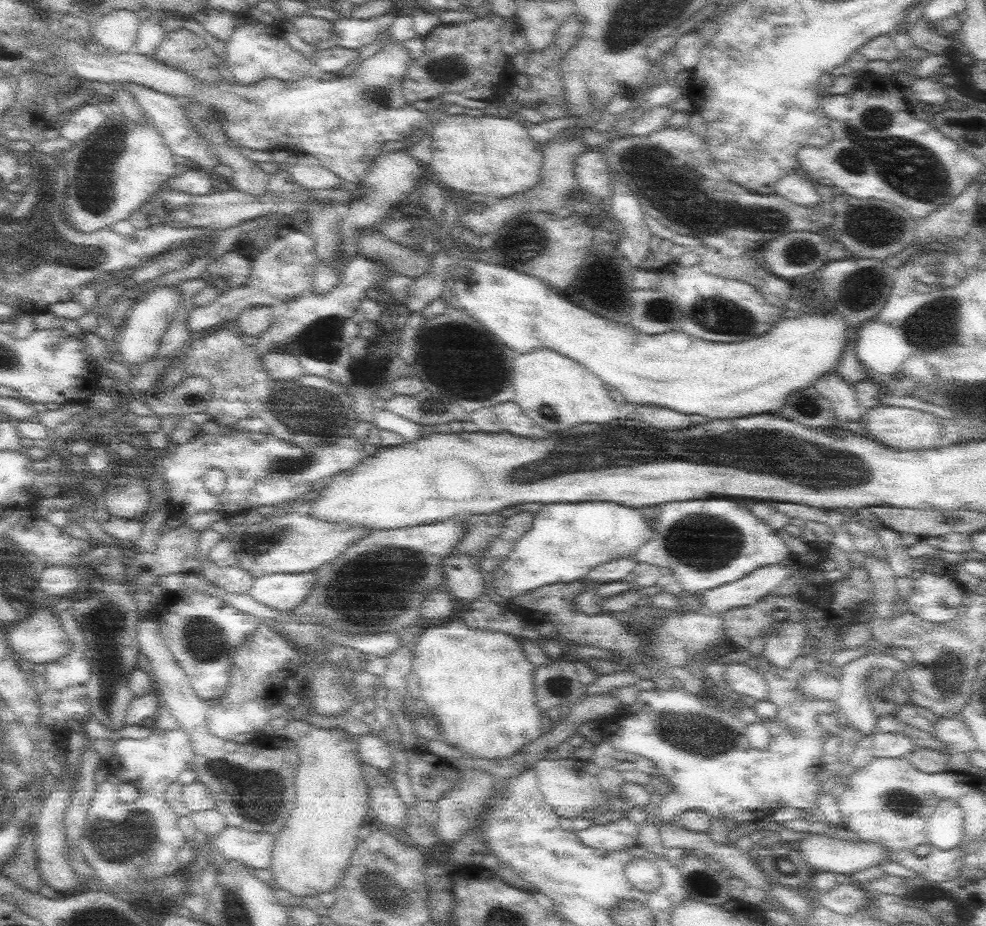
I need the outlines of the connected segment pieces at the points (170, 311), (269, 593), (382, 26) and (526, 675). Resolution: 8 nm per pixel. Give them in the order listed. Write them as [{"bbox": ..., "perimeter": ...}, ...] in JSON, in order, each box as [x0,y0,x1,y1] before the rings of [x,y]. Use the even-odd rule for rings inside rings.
[{"bbox":[119,285,181,370],"perimeter":[[[177,285],[167,287],[156,287],[148,292],[144,298],[136,301],[127,316],[126,323],[119,331],[119,352],[126,360],[126,366],[133,370],[133,366],[141,367],[145,362],[157,356],[157,352],[163,334],[168,330],[171,320],[181,303],[181,292],[177,290]]]},{"bbox":[250,572,315,611],"perimeter":[[[315,572],[276,573],[255,578],[250,593],[256,600],[279,611],[292,611],[314,588]]]},{"bbox":[332,10,398,50],"perimeter":[[[391,10],[382,16],[368,19],[342,17],[334,21],[332,42],[347,49],[361,50],[377,40],[381,32],[389,30],[397,16],[398,14]]]},{"bbox":[413,616,543,759],"perimeter":[[[452,616],[447,621],[424,625],[419,638],[413,643],[413,671],[419,678],[421,686],[420,698],[432,708],[441,728],[440,740],[446,741],[450,745],[458,747],[467,752],[465,755],[469,757],[478,757],[483,759],[501,759],[508,758],[516,754],[518,750],[522,750],[524,746],[534,742],[541,737],[541,726],[543,712],[537,704],[537,696],[535,693],[535,674],[536,669],[530,659],[527,657],[523,649],[521,640],[513,634],[504,631],[489,631],[484,629],[475,629],[469,627],[460,617]]]}]

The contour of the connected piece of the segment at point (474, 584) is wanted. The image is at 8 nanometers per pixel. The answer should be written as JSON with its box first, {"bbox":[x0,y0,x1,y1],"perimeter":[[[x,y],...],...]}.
{"bbox":[444,554,485,604],"perimeter":[[[466,554],[450,556],[444,562],[446,587],[454,600],[473,604],[485,594],[485,580],[478,560]]]}

